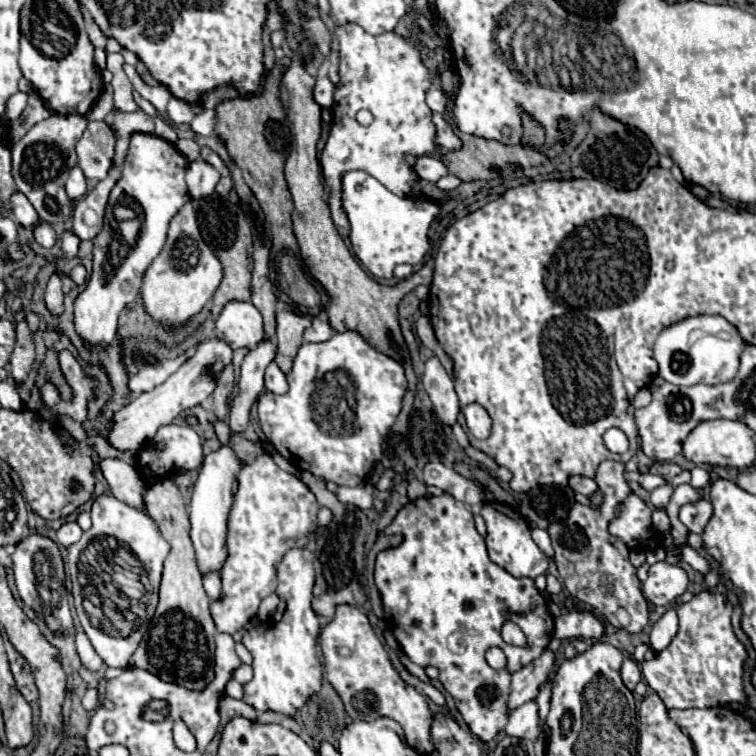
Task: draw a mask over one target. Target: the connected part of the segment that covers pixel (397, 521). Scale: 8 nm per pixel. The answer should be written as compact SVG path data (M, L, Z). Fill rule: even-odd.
M443 492L441 496L423 496L413 502L407 502L383 532L387 536L403 536L399 546L379 552L375 560L375 586L383 600L385 624L393 632L401 650L409 656L411 662L423 668L439 668L439 682L453 696L461 718L483 744L489 744L505 728L509 718L507 700L511 672L517 672L535 658L539 658L543 650L549 646L549 640L553 636L553 616L547 608L547 602L539 594L531 578L515 578L489 560L485 540L475 528L473 514L465 508L465 504L453 500L453 496L449 496L447 492ZM507 620L519 624L519 628L527 636L525 648L509 646L503 642L501 626ZM493 646L505 652L505 670L497 672L491 670L491 666L487 664L485 652Z

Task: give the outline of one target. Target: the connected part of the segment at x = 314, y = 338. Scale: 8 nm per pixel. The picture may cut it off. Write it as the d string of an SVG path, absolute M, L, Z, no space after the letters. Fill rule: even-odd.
M313 318L313 324L305 330L305 340L307 342L325 342L335 334L335 330L329 326L327 320L317 320Z

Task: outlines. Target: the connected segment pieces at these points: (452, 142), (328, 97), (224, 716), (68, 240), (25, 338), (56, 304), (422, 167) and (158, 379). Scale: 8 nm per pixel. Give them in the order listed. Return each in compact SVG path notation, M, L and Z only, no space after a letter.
M433 116L433 122L437 126L437 144L443 150L457 150L457 148L461 148L459 136L453 132L451 124L443 116Z
M319 78L315 82L315 88L313 88L313 98L319 106L327 108L333 104L333 92L335 92L335 86L329 78Z
M225 696L221 700L221 724L227 724L235 716L243 716L243 718L249 718L249 720L255 720L257 718L253 706L245 704L243 700L235 700L235 698Z
M67 232L63 238L61 238L61 244L63 244L63 256L65 258L73 258L77 256L77 248L79 248L79 240L73 232Z
M27 322L17 324L17 342L11 354L9 362L9 372L15 380L15 386L23 386L23 380L31 372L35 362L35 342L33 342L33 332Z
M53 274L45 288L45 306L53 316L63 314L63 292L61 292L61 276Z
M421 156L417 160L417 164L415 164L415 172L419 174L419 178L429 180L429 182L437 182L439 178L449 174L445 164L439 158L435 158L435 156Z
M190 347L181 353L181 356L177 358L171 358L171 356L163 356L161 358L161 364L157 366L143 366L137 374L133 374L127 382L127 388L129 388L129 398L133 394L141 394L141 392L149 392L153 390L155 386L163 384L169 374L173 374L181 364L185 363L195 354L196 348Z

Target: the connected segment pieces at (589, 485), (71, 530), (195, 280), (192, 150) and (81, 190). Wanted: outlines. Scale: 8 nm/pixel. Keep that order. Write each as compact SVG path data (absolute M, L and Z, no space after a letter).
M571 476L569 478L569 488L573 492L581 492L585 496L591 496L591 494L597 492L597 484L591 478L585 478L585 476Z
M63 522L61 528L57 530L57 540L59 540L63 546L69 548L71 544L75 544L75 542L81 538L81 534L83 534L83 530L79 528L77 522Z
M187 202L183 210L171 220L167 242L145 272L141 286L143 304L147 312L161 324L167 326L185 324L207 304L207 300L211 300L211 296L215 294L221 282L221 276L223 276L221 262L217 260L213 250L203 242L197 226L195 210L191 202Z
M183 138L183 140L177 140L175 146L179 148L179 152L181 152L189 162L193 162L193 160L199 158L201 148L199 148L199 144L197 144L195 140L191 140L191 138Z
M75 166L69 172L69 180L67 180L67 186L65 188L67 188L67 194L71 198L81 198L87 192L87 188L85 188L85 176L83 176L83 172L81 172L79 166Z

